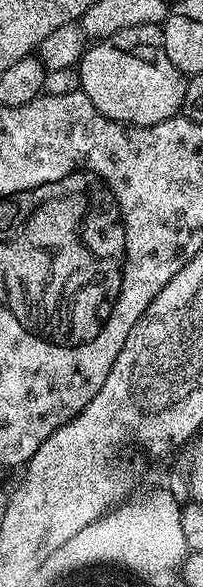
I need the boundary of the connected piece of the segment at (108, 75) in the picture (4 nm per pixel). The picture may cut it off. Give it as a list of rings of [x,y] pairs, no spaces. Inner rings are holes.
[[[141,24],[120,30],[91,43],[76,66],[81,92],[110,120],[127,126],[152,126],[171,120],[182,111],[187,77],[176,66],[162,45],[157,24]]]

